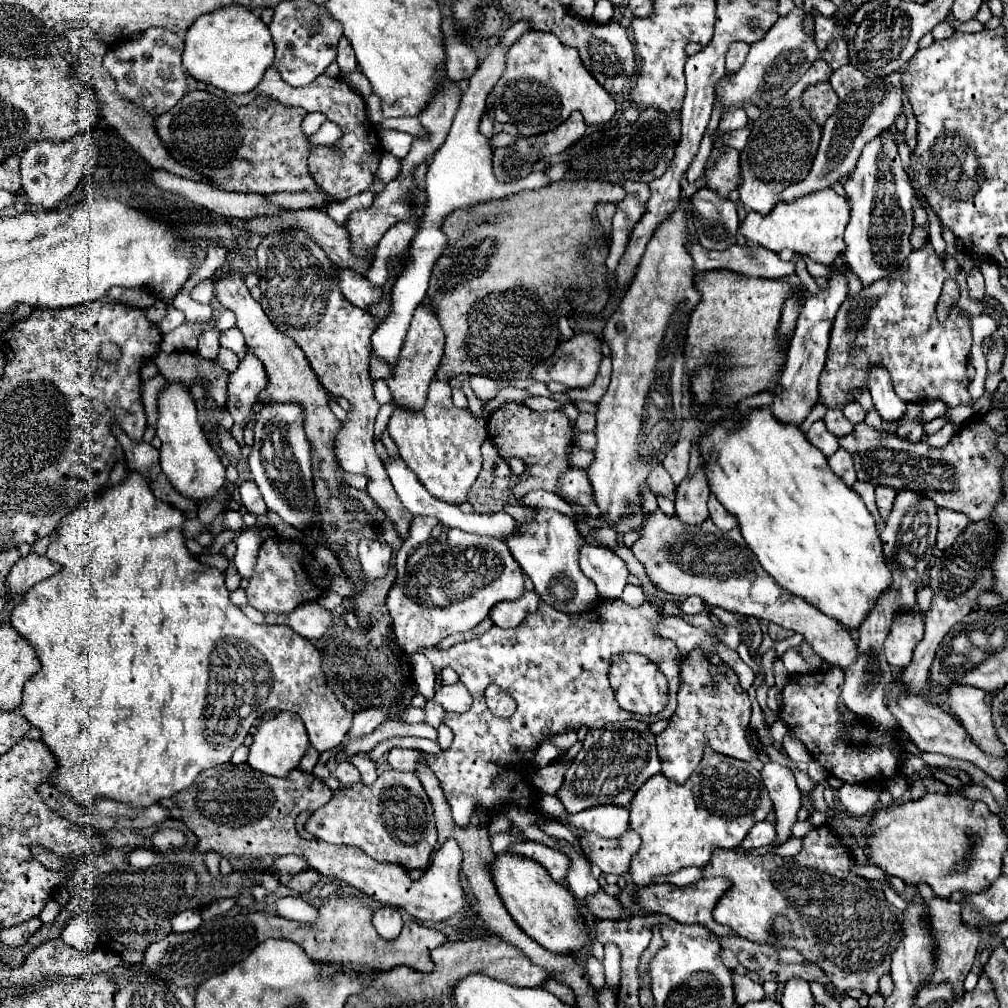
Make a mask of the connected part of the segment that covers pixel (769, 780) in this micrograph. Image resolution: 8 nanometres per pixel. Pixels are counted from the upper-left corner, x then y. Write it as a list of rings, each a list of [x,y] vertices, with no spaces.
[[[774,761],[764,765],[762,779],[766,783],[776,813],[774,845],[782,845],[792,837],[792,827],[800,809],[800,789],[796,787],[792,771]]]

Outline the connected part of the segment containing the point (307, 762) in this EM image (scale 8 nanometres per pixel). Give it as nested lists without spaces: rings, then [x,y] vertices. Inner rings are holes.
[[[312,746],[308,748],[304,757],[298,764],[298,769],[304,772],[312,773],[313,768],[318,762],[319,753]]]

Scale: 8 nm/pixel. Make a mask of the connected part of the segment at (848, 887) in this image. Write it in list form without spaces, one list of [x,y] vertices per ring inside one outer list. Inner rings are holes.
[[[828,825],[814,827],[804,837],[804,845],[794,857],[780,857],[774,853],[744,855],[732,849],[716,849],[710,863],[702,869],[702,877],[724,877],[732,883],[712,911],[716,923],[732,927],[744,939],[800,951],[804,961],[820,965],[826,971],[836,989],[860,989],[866,995],[874,995],[878,991],[878,979],[890,971],[890,955],[902,941],[902,911],[890,905],[882,891],[874,891],[868,881],[854,875],[850,851]],[[776,915],[786,915],[790,919],[790,935],[774,937],[770,933]]]

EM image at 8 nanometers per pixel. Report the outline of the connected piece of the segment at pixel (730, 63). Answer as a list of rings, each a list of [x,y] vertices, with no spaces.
[[[742,41],[732,43],[732,47],[726,53],[726,69],[728,71],[738,71],[744,65],[744,59],[748,55],[748,47],[750,45],[748,43],[742,43]]]

